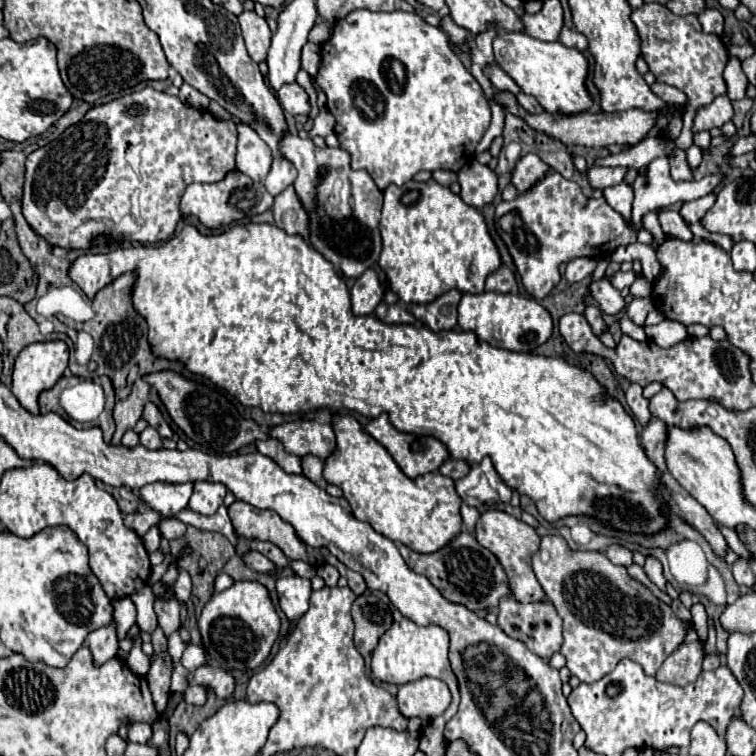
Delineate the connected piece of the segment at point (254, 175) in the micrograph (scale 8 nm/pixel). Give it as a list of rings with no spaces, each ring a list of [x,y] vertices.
[[[239,123],[237,143],[237,169],[253,181],[263,181],[271,171],[273,153],[269,145],[247,125]]]

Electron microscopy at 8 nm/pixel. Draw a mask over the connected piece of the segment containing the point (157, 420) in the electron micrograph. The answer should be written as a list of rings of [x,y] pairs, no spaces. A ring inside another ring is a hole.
[[[147,403],[147,405],[145,405],[145,411],[143,411],[143,419],[145,419],[151,427],[155,427],[155,429],[159,431],[159,435],[161,435],[161,437],[171,437],[171,435],[173,435],[171,427],[169,427],[169,425],[167,425],[167,421],[163,419],[161,411],[157,409],[157,405]]]

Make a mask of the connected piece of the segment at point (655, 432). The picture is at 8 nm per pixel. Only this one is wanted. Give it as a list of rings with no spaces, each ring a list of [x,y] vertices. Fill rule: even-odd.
[[[651,417],[651,421],[643,427],[641,431],[641,443],[645,447],[647,457],[657,465],[657,469],[667,475],[667,465],[665,465],[665,441],[667,441],[667,425],[657,419]]]

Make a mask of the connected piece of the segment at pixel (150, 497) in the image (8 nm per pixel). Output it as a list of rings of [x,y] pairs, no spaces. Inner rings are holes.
[[[151,483],[139,489],[139,501],[155,509],[163,519],[173,517],[177,511],[183,511],[187,507],[191,487],[191,483]]]

